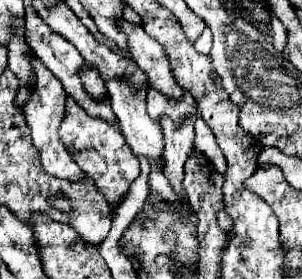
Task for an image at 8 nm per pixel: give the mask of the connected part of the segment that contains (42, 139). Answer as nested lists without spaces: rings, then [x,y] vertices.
[[[36,59],[32,63],[34,71],[36,71],[36,91],[32,93],[32,97],[28,99],[28,103],[24,105],[24,115],[26,115],[26,123],[32,131],[32,143],[34,147],[40,151],[40,163],[42,163],[42,169],[48,173],[48,175],[54,175],[54,177],[60,177],[60,179],[68,179],[68,181],[82,181],[84,173],[80,171],[80,167],[76,165],[76,161],[72,159],[72,155],[66,151],[64,143],[60,143],[60,135],[58,135],[58,129],[60,129],[60,123],[62,123],[62,117],[64,115],[64,103],[66,103],[66,91],[62,87],[62,83],[52,75],[52,71],[48,71],[40,59]]]

